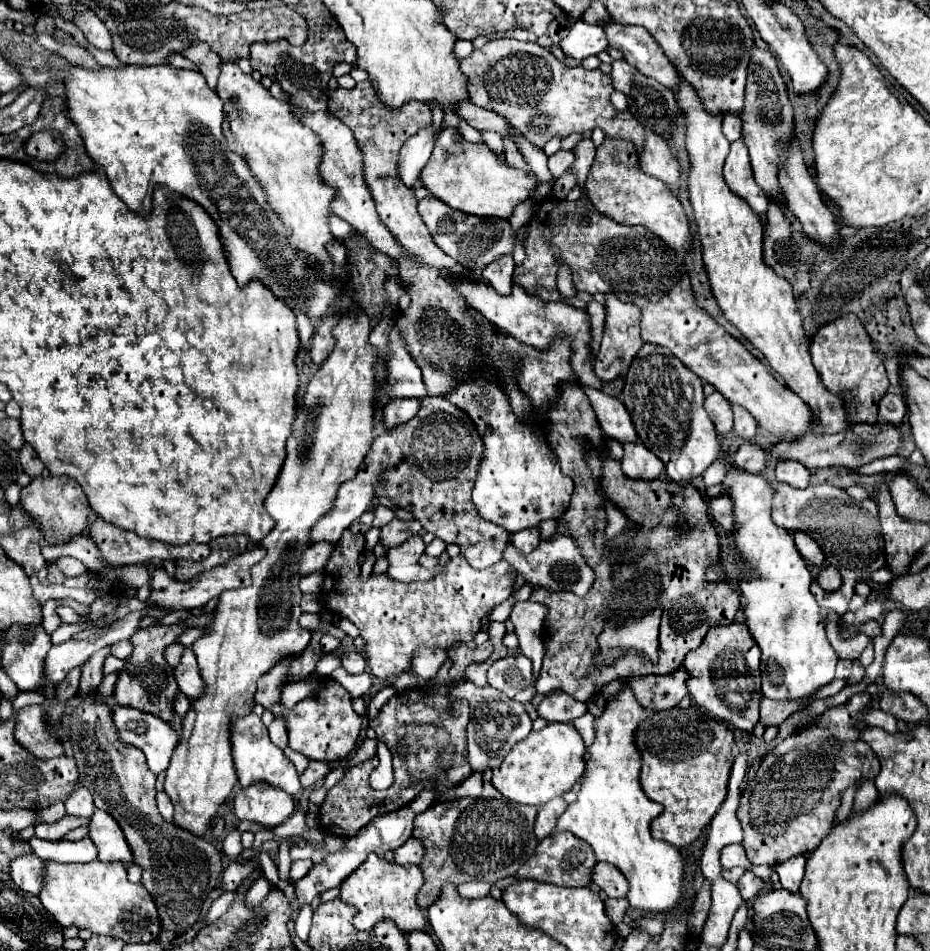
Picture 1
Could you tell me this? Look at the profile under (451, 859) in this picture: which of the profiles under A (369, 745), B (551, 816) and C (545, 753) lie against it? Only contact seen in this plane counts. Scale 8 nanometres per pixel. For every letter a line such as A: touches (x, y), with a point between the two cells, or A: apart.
A: apart
B: touches (534, 826)
C: touches (509, 799)

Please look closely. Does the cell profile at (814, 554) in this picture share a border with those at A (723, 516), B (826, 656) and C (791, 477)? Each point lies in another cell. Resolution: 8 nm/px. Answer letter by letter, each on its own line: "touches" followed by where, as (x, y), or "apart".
A: apart
B: touches (800, 552)
C: apart

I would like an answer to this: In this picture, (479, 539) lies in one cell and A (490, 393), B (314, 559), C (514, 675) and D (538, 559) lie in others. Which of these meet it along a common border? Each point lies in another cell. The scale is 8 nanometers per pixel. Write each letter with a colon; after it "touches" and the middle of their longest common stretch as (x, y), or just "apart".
A: touches (478, 466)
B: touches (323, 541)
C: apart
D: touches (504, 551)

